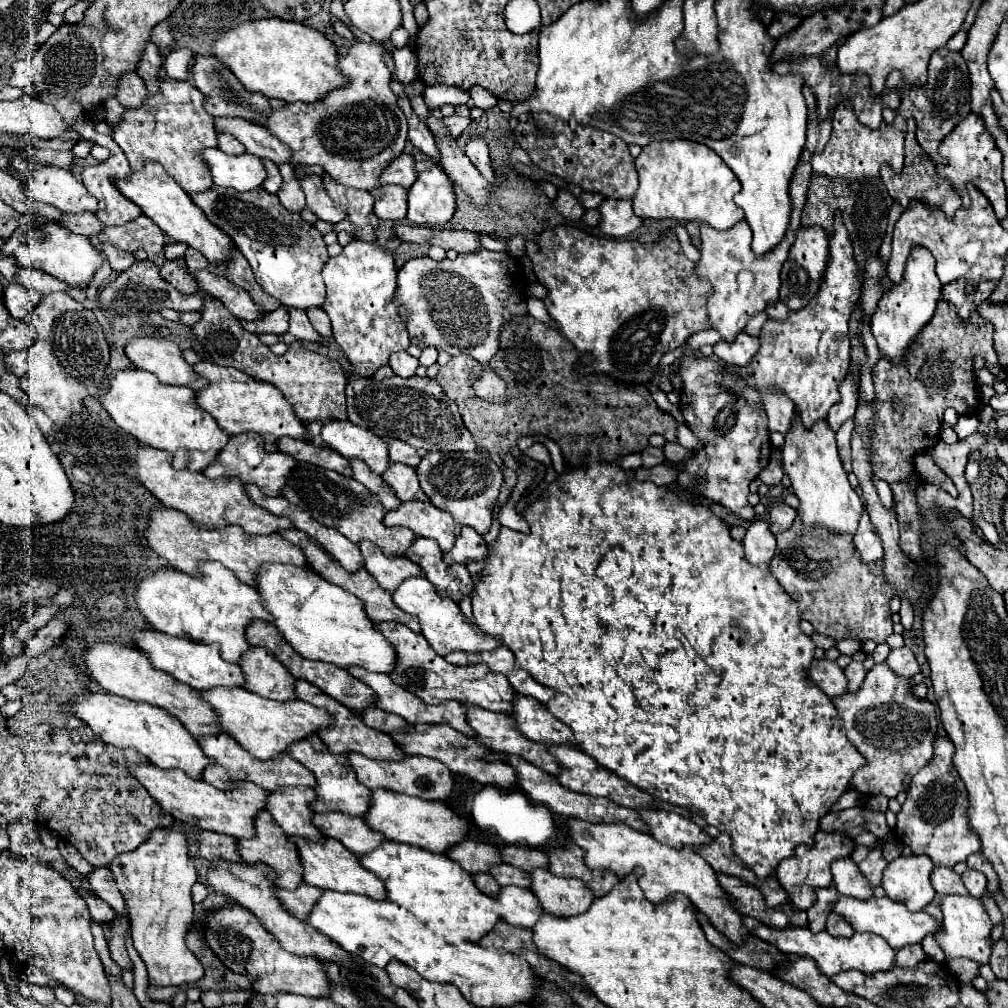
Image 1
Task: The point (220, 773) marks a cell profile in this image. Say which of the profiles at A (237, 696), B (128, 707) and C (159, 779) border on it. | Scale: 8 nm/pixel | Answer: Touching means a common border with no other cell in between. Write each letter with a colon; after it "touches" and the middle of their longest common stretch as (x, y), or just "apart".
A: touches (247, 750)
B: touches (205, 754)
C: touches (213, 785)

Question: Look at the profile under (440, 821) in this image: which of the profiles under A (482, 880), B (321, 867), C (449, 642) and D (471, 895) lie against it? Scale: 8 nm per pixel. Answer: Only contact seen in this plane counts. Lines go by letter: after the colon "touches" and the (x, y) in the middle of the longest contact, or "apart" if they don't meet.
A: apart
B: apart
C: apart
D: touches (414, 846)

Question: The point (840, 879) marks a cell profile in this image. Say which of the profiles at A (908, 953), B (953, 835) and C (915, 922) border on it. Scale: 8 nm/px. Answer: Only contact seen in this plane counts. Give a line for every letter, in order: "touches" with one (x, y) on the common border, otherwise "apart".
A: apart
B: apart
C: touches (853, 897)

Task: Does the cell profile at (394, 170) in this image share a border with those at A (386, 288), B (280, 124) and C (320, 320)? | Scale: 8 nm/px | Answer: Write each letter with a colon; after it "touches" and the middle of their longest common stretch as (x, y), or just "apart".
A: apart
B: touches (388, 166)
C: apart

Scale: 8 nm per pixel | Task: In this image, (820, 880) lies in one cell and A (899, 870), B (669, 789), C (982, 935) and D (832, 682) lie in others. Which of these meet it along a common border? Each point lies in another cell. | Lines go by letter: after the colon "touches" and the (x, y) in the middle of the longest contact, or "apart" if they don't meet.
A: apart
B: touches (794, 850)
C: apart
D: apart

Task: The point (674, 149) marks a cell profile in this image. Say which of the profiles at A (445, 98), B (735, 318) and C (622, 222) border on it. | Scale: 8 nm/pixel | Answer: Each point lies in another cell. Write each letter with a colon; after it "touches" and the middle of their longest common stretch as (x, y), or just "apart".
A: apart
B: touches (721, 230)
C: touches (634, 212)

